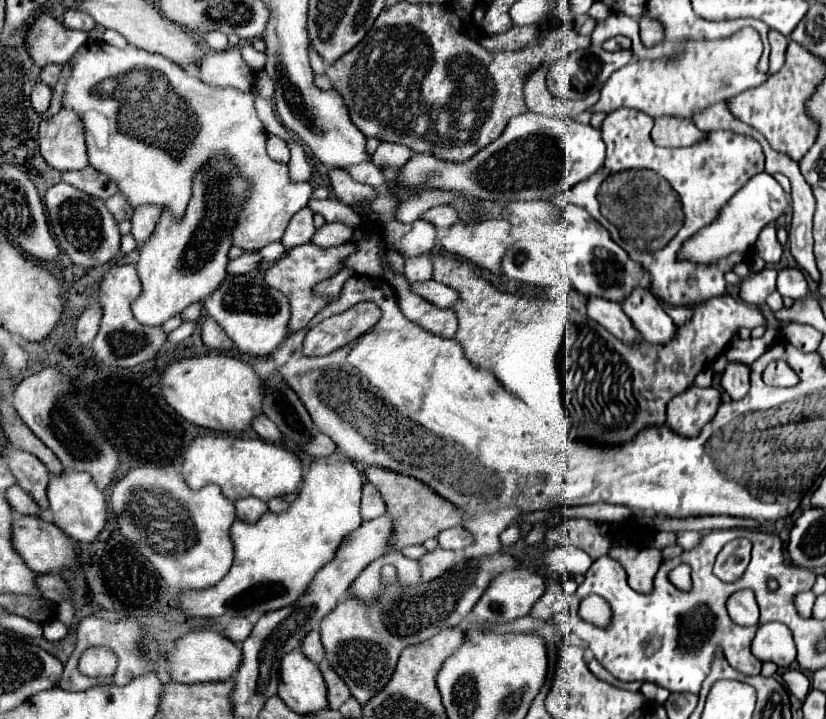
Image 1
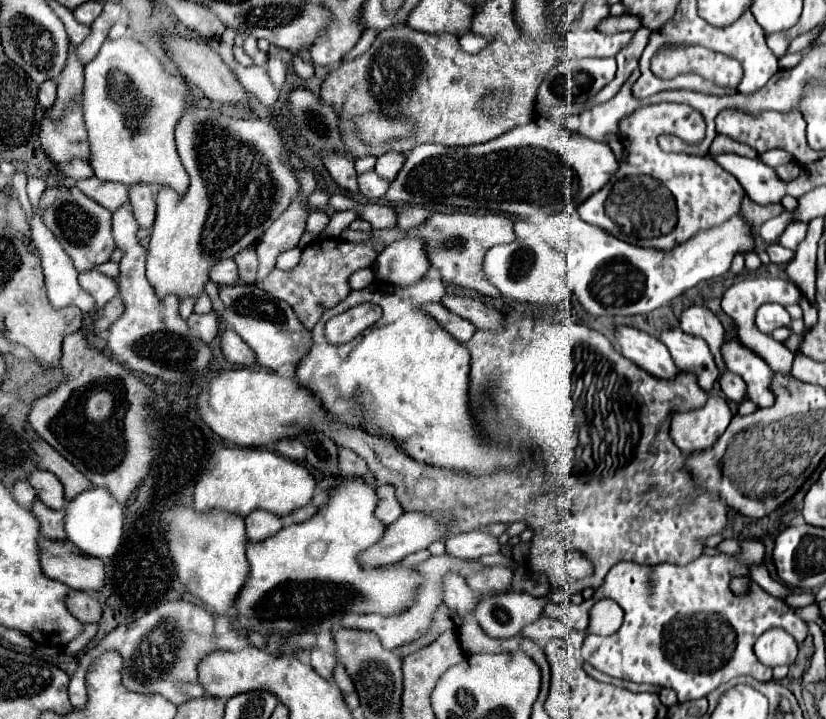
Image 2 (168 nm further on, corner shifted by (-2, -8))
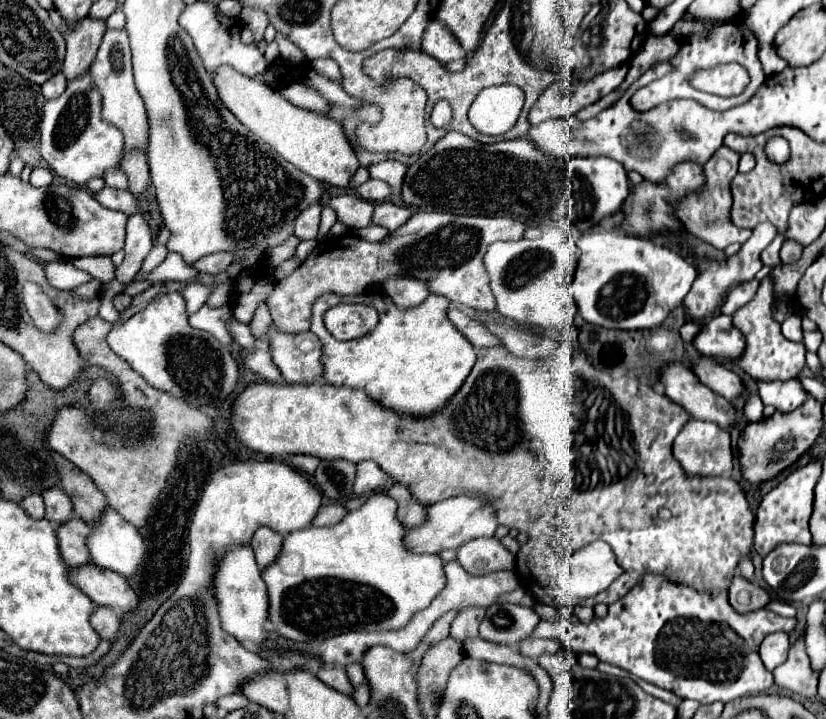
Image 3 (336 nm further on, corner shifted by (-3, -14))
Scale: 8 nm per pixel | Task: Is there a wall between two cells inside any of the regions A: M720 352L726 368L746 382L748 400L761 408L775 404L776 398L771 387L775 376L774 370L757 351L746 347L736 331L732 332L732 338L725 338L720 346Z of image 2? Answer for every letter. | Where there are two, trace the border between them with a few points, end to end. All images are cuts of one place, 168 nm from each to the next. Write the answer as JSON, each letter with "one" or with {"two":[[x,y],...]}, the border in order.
{"A":"one"}

